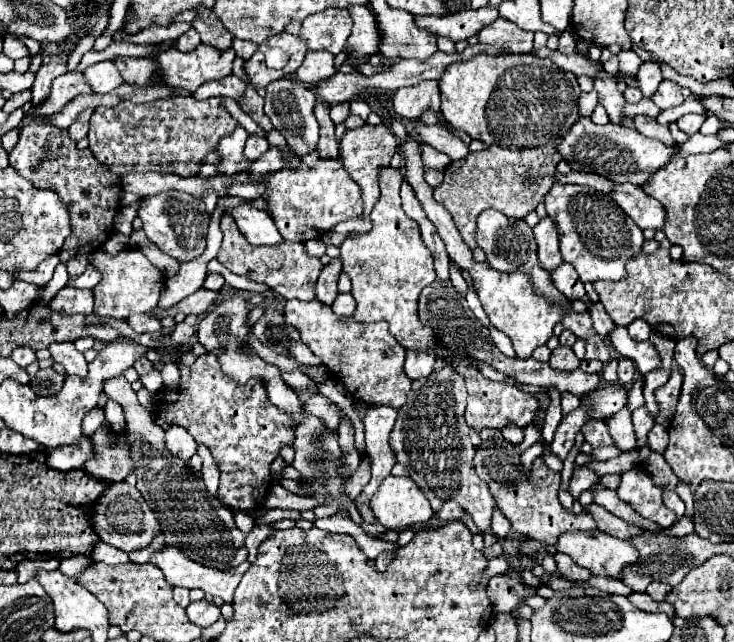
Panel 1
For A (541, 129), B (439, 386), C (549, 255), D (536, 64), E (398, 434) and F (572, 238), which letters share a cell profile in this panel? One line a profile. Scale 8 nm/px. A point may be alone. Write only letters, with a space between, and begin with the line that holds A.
A D
B E
C
F

